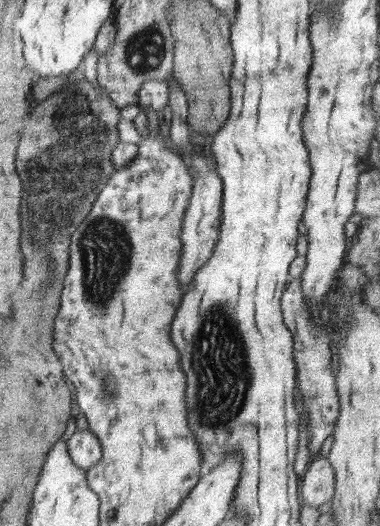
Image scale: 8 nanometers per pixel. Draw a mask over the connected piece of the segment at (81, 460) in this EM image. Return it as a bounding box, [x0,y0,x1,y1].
[66,428,102,471]

